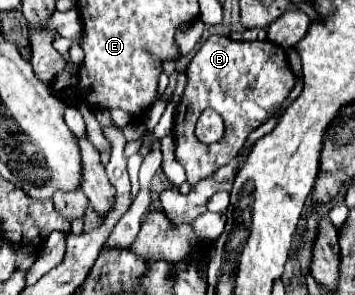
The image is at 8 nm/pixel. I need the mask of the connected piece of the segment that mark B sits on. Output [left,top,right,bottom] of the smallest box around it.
[173,34,295,186]

